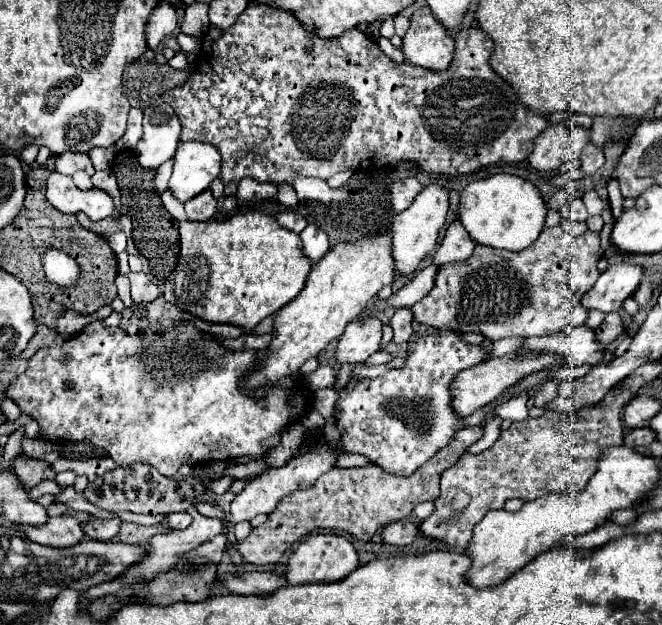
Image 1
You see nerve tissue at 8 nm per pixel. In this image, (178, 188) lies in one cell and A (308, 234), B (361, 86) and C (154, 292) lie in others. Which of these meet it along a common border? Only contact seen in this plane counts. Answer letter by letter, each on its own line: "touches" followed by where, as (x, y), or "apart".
A: apart
B: touches (213, 146)
C: apart

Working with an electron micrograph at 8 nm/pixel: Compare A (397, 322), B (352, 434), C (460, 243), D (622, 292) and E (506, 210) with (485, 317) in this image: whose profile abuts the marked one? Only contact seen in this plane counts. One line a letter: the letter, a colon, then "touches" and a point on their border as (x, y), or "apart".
A: touches (411, 314)
B: touches (447, 329)
C: touches (460, 260)
D: touches (586, 293)
E: touches (510, 250)

